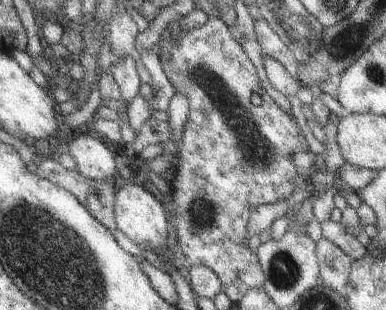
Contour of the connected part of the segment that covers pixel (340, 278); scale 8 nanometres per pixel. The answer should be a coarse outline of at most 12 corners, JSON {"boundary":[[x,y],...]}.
{"boundary":[[333,239],[317,242],[323,286],[340,293],[354,259]]}

